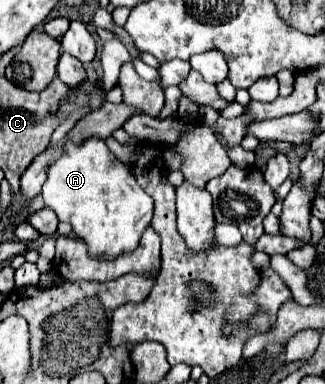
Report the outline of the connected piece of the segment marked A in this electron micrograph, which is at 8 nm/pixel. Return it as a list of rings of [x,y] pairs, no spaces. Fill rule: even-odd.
[[[99,138],[85,140],[79,146],[67,144],[65,154],[49,168],[41,194],[43,194],[45,206],[51,208],[61,222],[69,222],[73,226],[75,236],[87,244],[89,256],[97,260],[103,260],[103,258],[113,260],[119,254],[133,252],[139,246],[143,230],[149,226],[153,218],[153,198],[147,192],[143,192],[143,188],[131,176],[129,168],[121,164],[115,158],[115,154],[105,146],[105,142]]]

